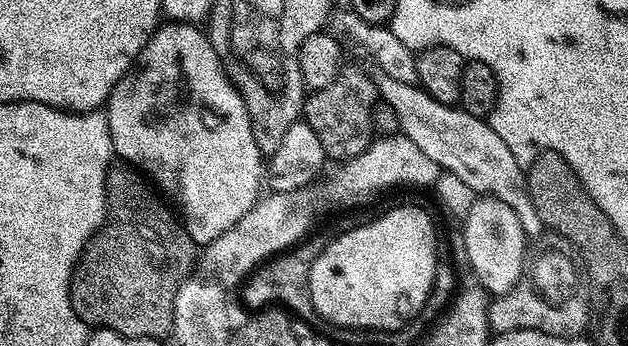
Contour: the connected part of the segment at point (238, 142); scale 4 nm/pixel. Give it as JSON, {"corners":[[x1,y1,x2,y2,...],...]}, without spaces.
{"corners":[[174,21,156,27,145,49,141,49,138,66,111,90,105,114,114,154,118,158,120,155,124,164,150,177,164,196,172,195,191,240,196,245,206,245,237,225,259,202,259,186,265,183,265,159,253,137,251,118,241,93,223,70,210,38,198,30,198,26]]}

